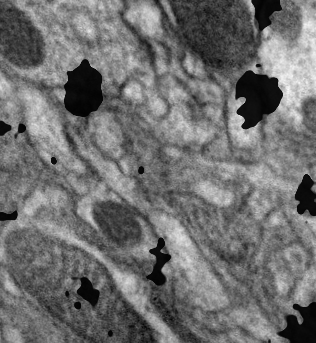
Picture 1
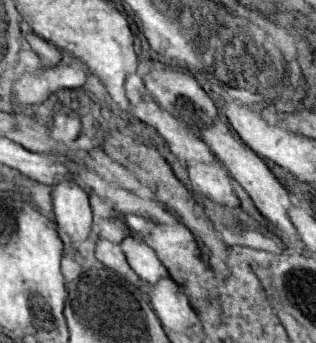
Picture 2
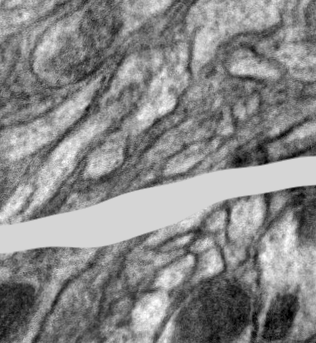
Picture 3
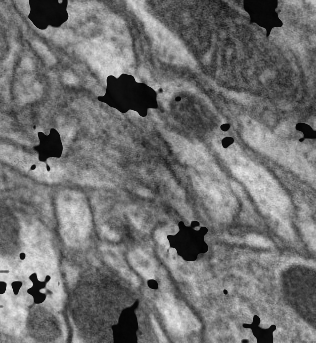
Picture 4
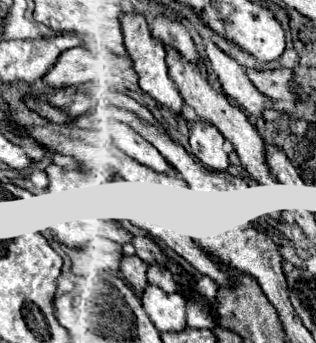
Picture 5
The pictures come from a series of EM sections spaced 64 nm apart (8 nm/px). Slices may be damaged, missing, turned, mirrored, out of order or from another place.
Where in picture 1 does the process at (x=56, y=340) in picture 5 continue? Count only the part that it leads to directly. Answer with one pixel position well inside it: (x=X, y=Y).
(x=304, y=87)

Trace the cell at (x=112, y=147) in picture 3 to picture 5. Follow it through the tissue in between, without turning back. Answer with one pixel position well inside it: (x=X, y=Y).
(x=206, y=144)

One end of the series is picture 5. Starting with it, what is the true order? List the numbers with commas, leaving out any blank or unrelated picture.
5, 3, 2, 4, 1

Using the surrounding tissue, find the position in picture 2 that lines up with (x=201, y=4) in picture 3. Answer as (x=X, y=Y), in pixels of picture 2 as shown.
(x=112, y=15)

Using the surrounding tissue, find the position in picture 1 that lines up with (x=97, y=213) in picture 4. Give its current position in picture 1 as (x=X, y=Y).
(x=222, y=134)

